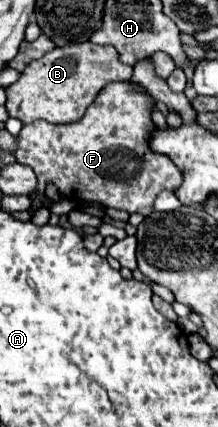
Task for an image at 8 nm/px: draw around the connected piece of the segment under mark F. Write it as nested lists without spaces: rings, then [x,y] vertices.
[[[118,81],[108,83],[96,97],[96,101],[88,107],[86,115],[68,125],[54,125],[48,121],[34,121],[30,125],[24,125],[24,129],[18,135],[18,149],[16,149],[16,161],[30,165],[38,177],[38,185],[44,191],[46,183],[54,183],[62,197],[74,197],[76,201],[96,201],[104,207],[122,209],[128,213],[140,213],[148,215],[154,211],[154,201],[160,191],[176,191],[176,185],[180,185],[180,171],[168,157],[160,153],[152,153],[148,149],[148,137],[152,137],[152,129],[156,129],[152,121],[156,101],[152,95],[134,81]]]

